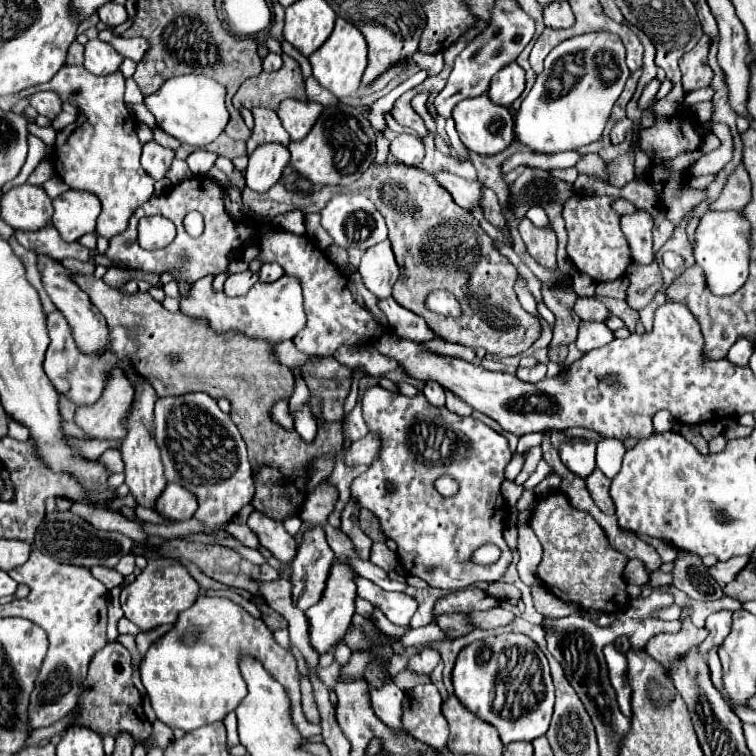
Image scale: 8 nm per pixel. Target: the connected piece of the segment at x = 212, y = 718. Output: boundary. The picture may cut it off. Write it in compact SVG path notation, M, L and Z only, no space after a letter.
M199 597L187 611L181 613L175 627L163 635L159 641L155 641L149 651L145 653L141 661L141 683L147 689L147 697L151 701L151 707L159 721L169 725L171 729L183 729L193 731L203 725L223 721L227 713L231 713L243 699L243 677L239 673L239 653L249 653L257 657L265 669L285 685L289 697L291 697L291 715L297 729L303 733L305 739L319 735L321 725L313 725L307 721L307 717L301 711L301 691L299 691L299 671L297 661L289 649L283 649L275 639L269 627L261 621L251 617L243 607L233 603L227 597Z

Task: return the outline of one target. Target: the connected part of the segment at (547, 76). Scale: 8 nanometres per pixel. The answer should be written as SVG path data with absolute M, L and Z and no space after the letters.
M597 31L559 43L547 55L543 73L519 107L515 117L517 143L533 153L553 155L559 151L577 151L583 145L599 141L627 77L625 47L617 35Z

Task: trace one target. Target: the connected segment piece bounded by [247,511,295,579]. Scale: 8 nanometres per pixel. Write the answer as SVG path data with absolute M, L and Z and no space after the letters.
M253 511L249 515L247 525L249 525L249 529L253 529L259 543L285 563L285 567L279 571L279 575L289 579L289 561L291 561L291 557L295 557L295 539L285 531L283 523L267 517L265 513Z

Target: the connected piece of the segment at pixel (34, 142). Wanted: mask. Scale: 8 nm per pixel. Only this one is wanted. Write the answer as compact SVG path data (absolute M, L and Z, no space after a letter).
M29 135L29 155L27 155L27 161L25 161L21 173L19 173L13 181L5 183L1 191L7 193L9 189L13 189L13 187L17 187L17 185L23 185L23 183L27 181L27 177L33 173L33 169L41 163L41 159L45 159L45 157L49 157L49 155L51 155L51 149L49 149L39 137Z

